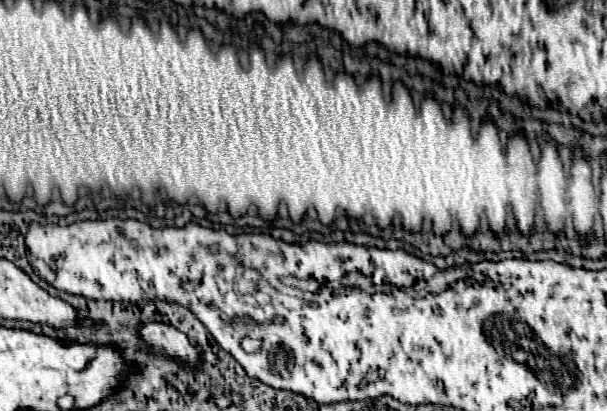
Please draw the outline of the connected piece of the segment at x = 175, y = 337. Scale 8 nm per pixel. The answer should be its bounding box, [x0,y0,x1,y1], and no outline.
[141,324,199,364]

